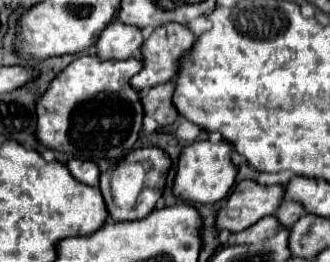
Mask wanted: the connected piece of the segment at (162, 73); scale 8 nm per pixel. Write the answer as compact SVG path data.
M164 24L156 28L142 44L144 68L130 80L132 88L146 92L152 86L176 78L180 56L184 56L184 52L188 52L194 42L194 32L184 24Z

